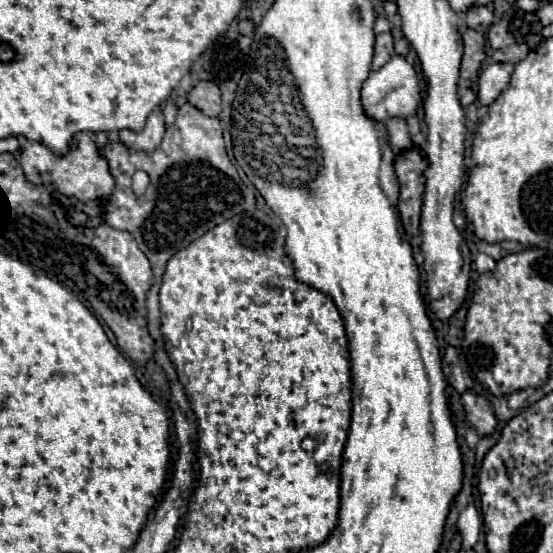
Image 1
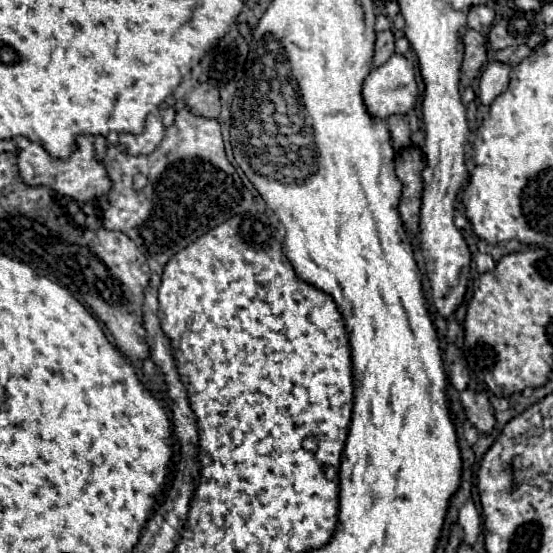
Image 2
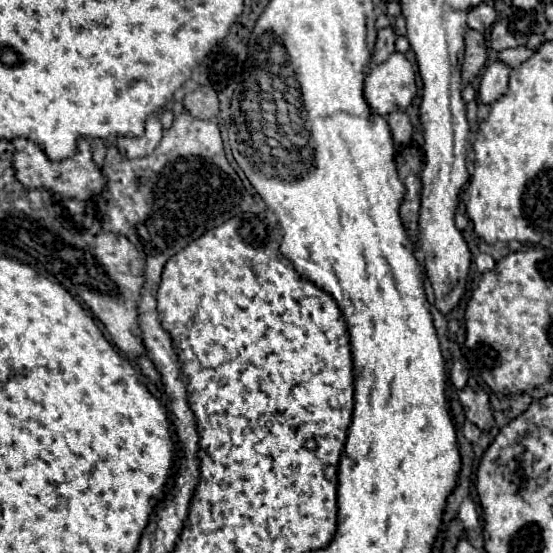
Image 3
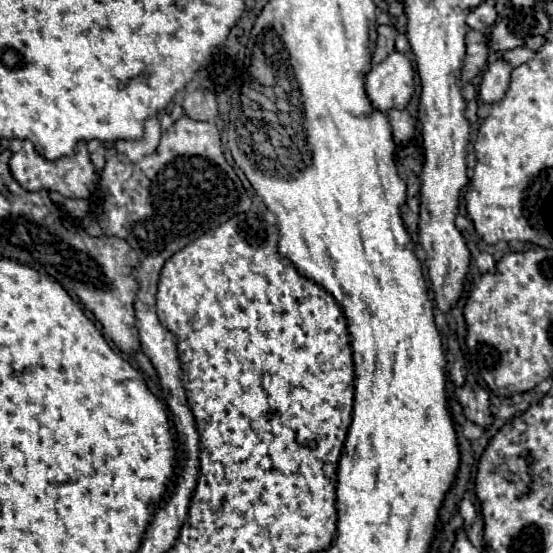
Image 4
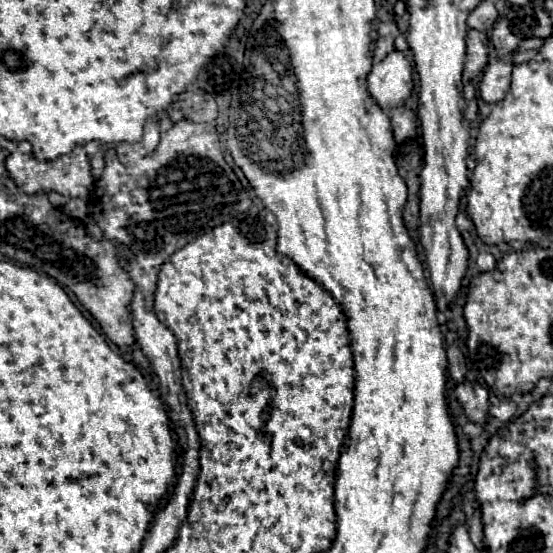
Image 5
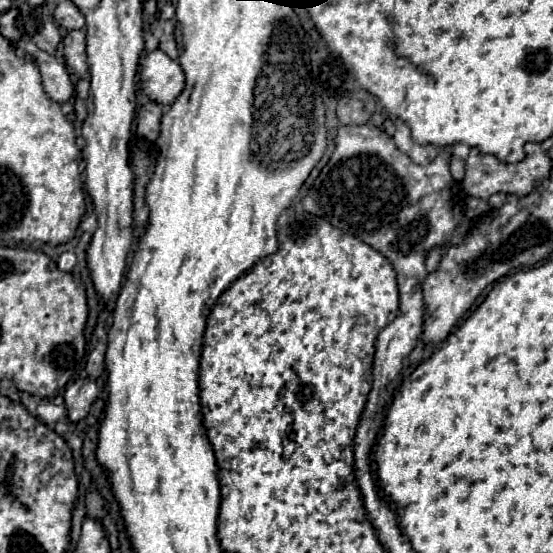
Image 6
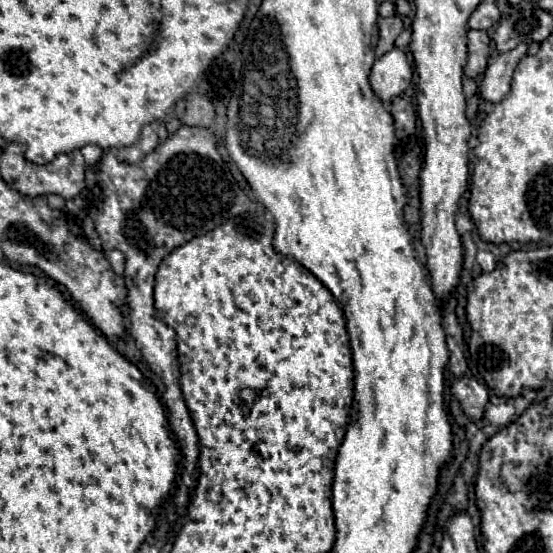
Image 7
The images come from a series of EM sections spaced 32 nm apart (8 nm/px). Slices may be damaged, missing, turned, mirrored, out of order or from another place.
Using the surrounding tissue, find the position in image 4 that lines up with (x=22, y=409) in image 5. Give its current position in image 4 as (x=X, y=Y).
(x=22, y=409)

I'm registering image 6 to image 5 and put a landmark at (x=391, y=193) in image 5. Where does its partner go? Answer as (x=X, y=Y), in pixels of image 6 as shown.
(x=161, y=193)

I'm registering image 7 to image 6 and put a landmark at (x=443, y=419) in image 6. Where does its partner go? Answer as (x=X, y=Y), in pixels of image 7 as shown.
(x=109, y=419)

